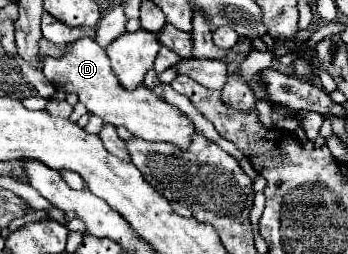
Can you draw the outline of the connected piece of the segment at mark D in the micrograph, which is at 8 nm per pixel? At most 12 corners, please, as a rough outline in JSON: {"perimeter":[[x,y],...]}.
{"perimeter":[[91,38],[43,74],[89,114],[187,150],[193,122],[145,86],[125,90]]}

